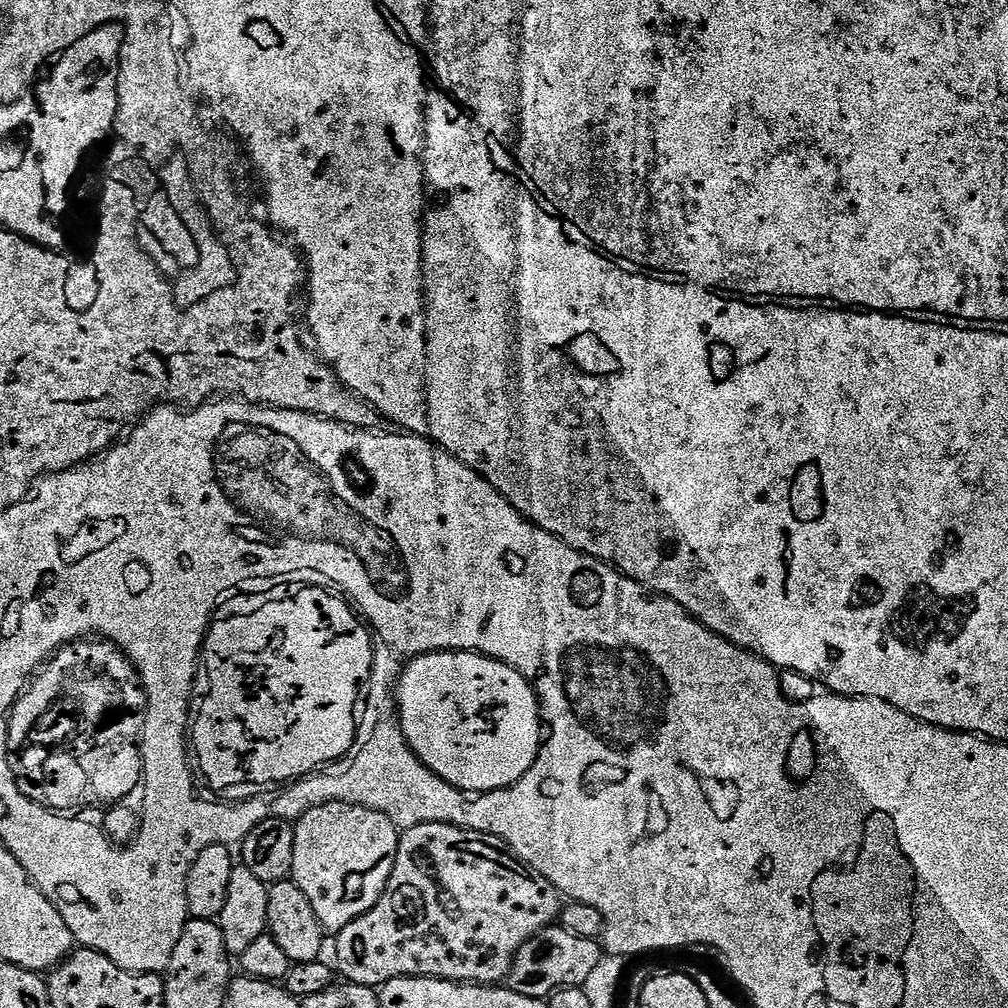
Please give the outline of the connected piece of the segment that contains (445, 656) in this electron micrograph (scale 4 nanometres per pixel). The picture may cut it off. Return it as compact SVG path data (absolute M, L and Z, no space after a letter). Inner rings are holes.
M428 652L416 656L401 669L394 699L403 736L415 747L419 760L445 780L464 785L465 790L494 789L514 782L540 754L544 737L542 705L531 681L500 660L476 652Z

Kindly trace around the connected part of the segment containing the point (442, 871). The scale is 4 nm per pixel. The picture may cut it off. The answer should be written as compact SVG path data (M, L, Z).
M430 822L422 826L405 828L400 834L400 845L398 846L398 858L394 862L394 870L388 879L388 885L378 902L366 914L362 914L350 926L346 926L335 937L336 960L334 968L340 972L349 984L361 984L367 988L379 989L386 982L390 982L399 976L433 976L436 980L454 980L458 984L482 984L485 986L496 986L507 981L508 972L512 968L514 958L526 946L530 938L537 936L542 930L553 927L559 921L562 911L562 897L560 892L538 870L529 868L512 853L507 844L503 844L496 836L485 832L474 832L471 828L459 828L453 824L442 822Z

